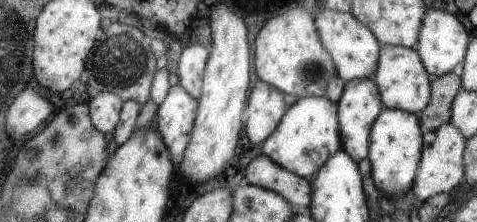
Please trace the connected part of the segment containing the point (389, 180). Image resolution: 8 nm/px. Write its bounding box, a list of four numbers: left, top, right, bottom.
[370,107,425,198]

